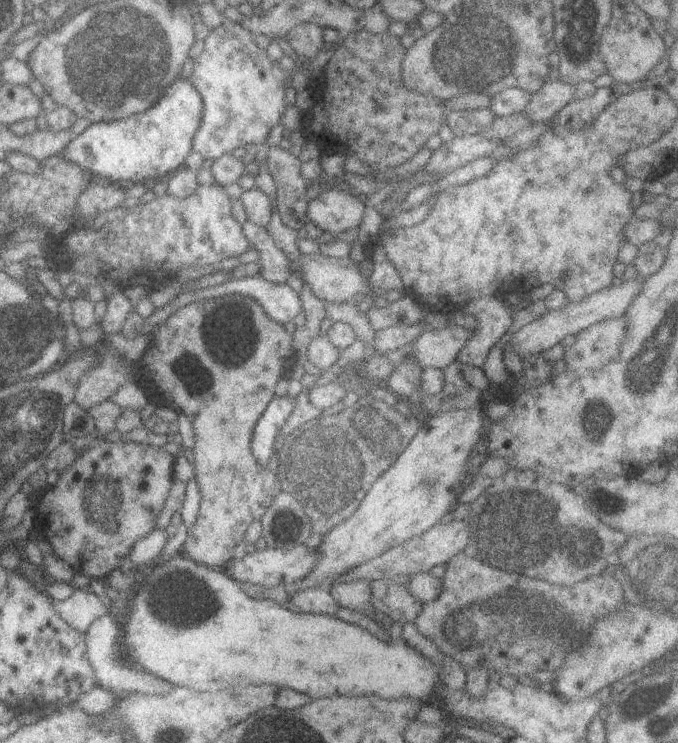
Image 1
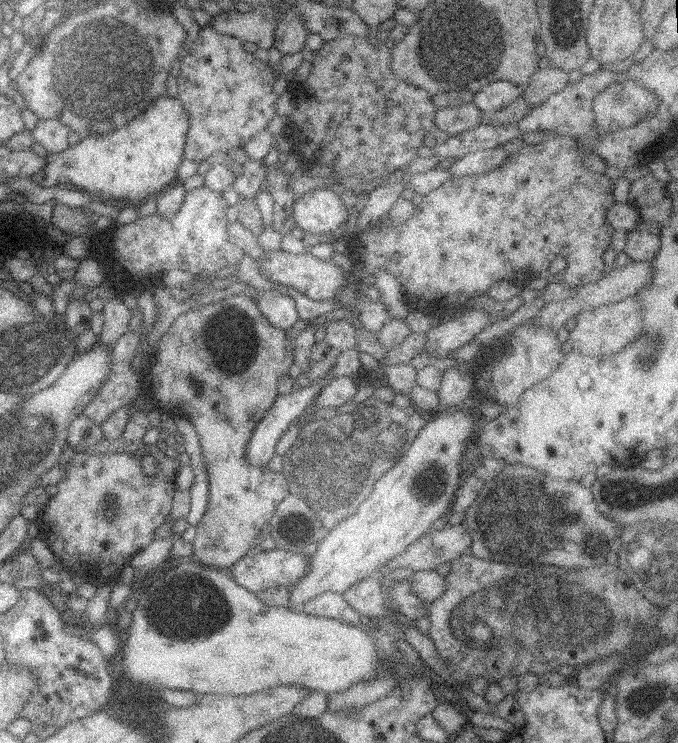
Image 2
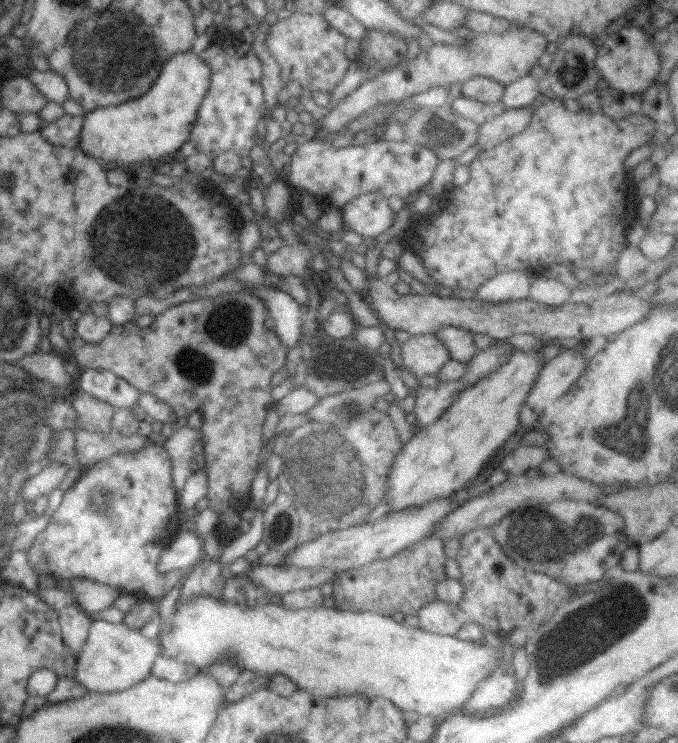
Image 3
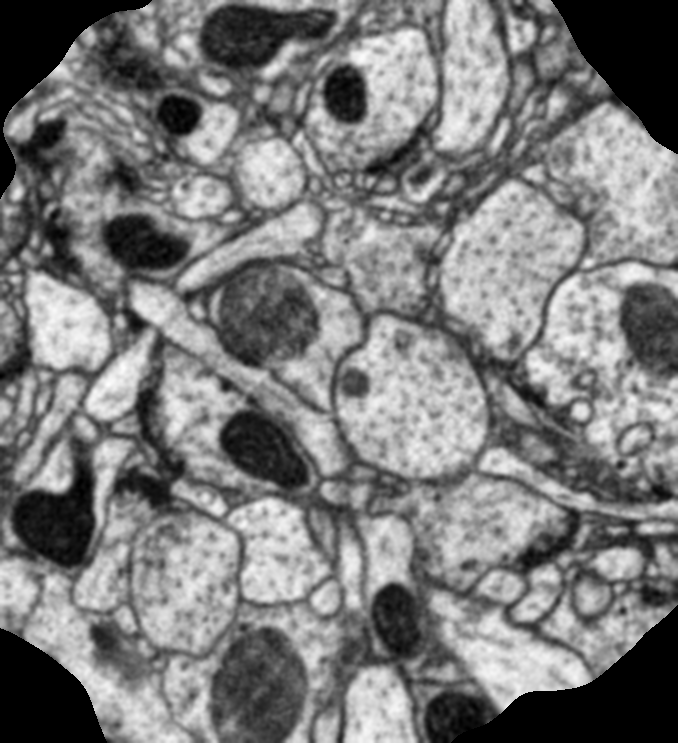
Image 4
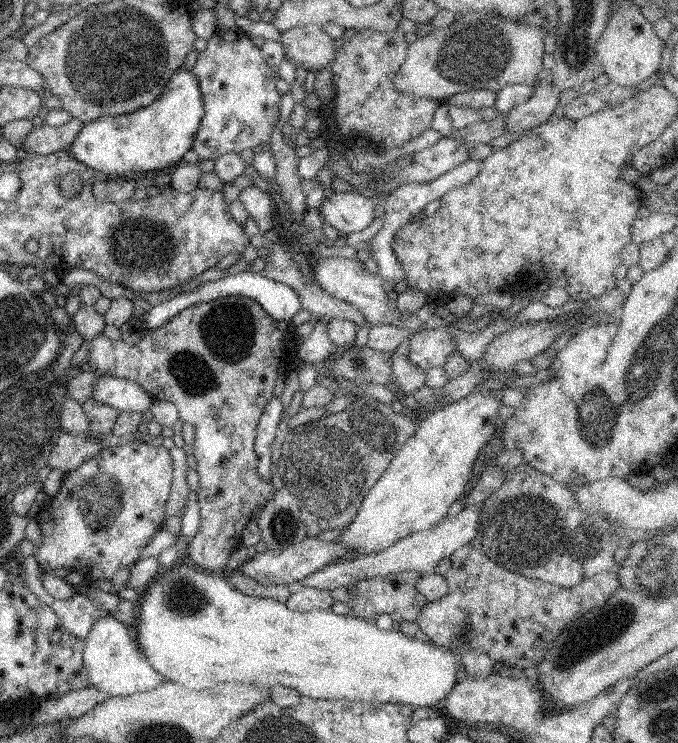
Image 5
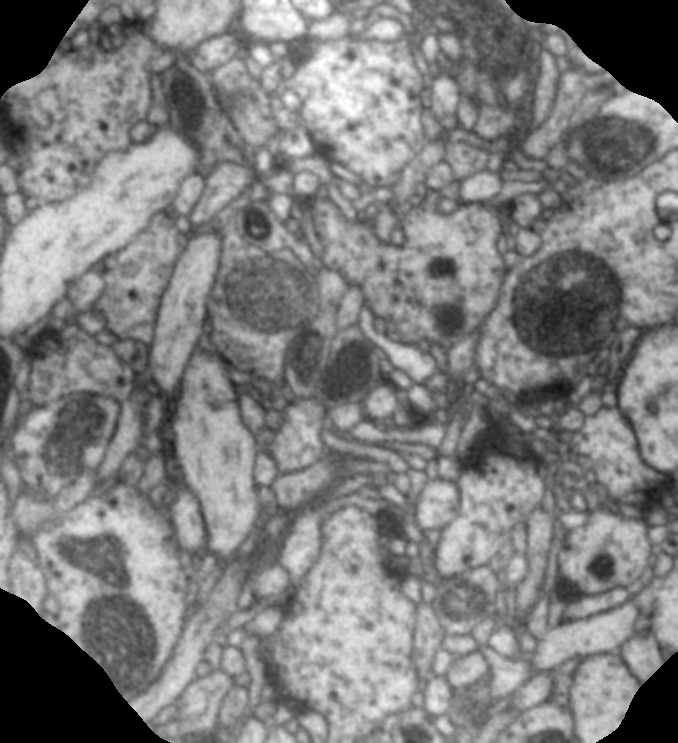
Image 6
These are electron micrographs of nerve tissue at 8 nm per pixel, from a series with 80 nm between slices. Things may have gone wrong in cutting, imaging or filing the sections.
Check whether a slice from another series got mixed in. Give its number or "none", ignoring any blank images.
4

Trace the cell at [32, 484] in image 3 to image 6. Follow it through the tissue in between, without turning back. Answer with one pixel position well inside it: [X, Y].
[444, 91]

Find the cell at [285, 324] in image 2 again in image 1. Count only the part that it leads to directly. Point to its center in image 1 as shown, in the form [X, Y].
[280, 302]

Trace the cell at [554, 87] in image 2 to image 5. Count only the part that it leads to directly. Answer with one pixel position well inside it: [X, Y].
[535, 111]

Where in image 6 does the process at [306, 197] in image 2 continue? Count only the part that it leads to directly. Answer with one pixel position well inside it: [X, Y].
[438, 502]

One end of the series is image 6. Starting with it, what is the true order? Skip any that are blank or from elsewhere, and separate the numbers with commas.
6, 3, 5, 1, 2

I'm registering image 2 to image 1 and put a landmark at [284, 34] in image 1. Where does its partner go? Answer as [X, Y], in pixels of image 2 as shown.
[268, 37]

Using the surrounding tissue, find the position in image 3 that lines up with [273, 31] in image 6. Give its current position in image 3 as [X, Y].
[120, 640]

